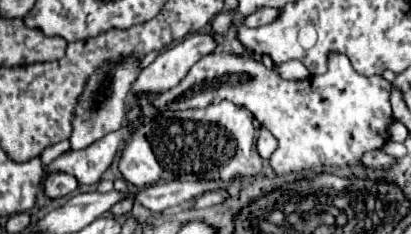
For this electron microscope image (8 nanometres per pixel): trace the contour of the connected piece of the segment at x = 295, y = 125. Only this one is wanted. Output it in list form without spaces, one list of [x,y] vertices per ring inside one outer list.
[[[210,54],[194,64],[178,86],[162,92],[154,100],[154,106],[186,110],[230,100],[248,108],[260,126],[270,130],[278,140],[278,148],[270,156],[270,166],[282,176],[302,168],[316,168],[318,164],[348,166],[360,162],[364,152],[382,148],[388,140],[386,126],[392,118],[390,90],[392,84],[388,80],[358,74],[342,54],[330,54],[326,74],[296,82],[282,80],[274,70],[268,70],[252,58]]]

